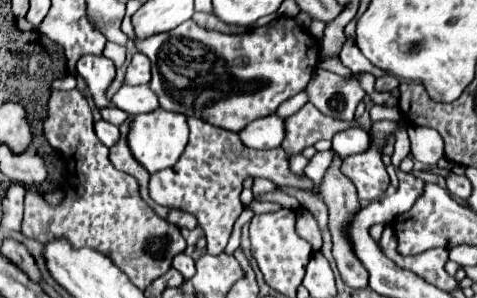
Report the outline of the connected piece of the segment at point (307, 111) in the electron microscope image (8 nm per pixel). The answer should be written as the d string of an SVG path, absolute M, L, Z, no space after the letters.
M311 103L303 105L293 117L287 119L287 135L281 147L289 155L301 153L305 147L315 145L319 139L333 139L335 133L345 131L349 127L361 127L357 119L339 121L319 113Z

